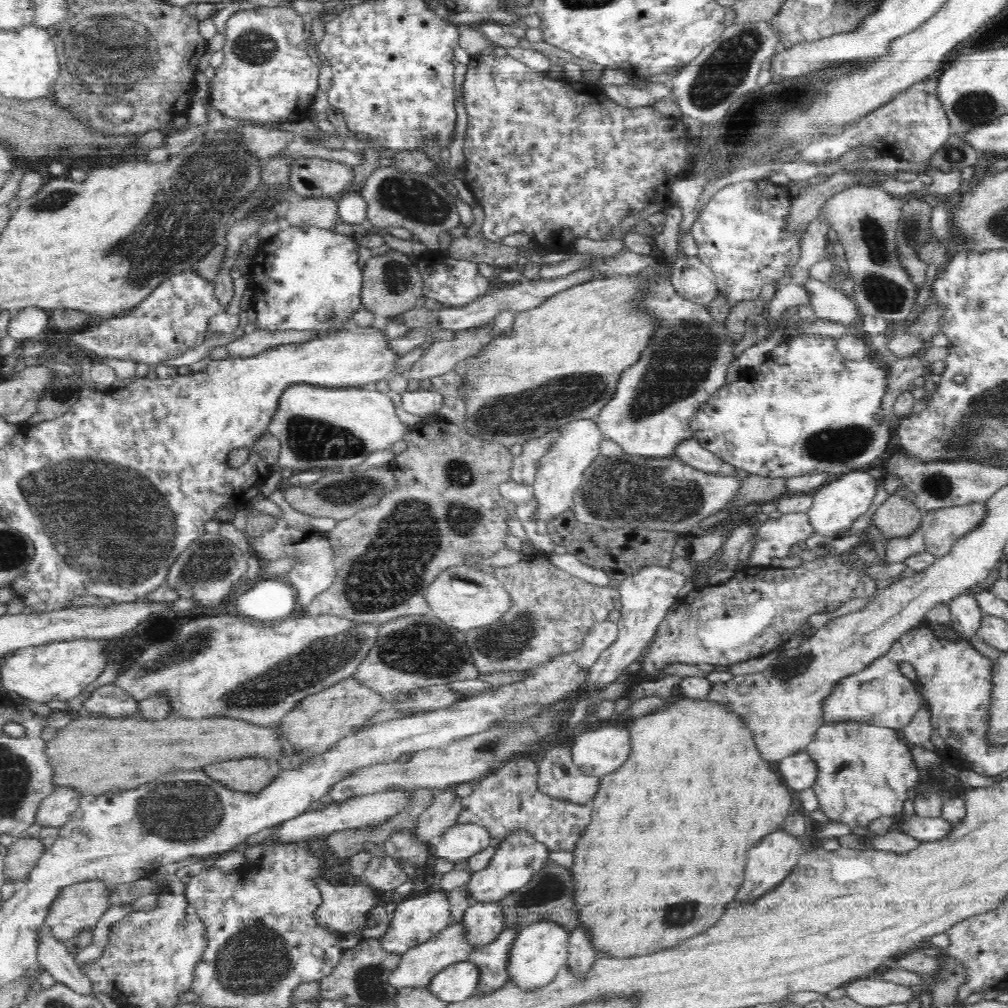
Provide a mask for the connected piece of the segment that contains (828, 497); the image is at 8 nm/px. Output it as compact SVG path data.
M874 468L856 469L836 476L826 485L816 489L812 493L813 505L806 512L814 533L822 536L842 536L861 515L870 510L869 506L876 494L877 481L878 474Z

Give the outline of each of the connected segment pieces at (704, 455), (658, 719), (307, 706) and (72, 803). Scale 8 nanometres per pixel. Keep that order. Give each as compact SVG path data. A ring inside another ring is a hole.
M692 438L684 440L676 446L675 457L693 468L715 475L732 476L736 472L736 467L723 462L716 455L712 455L712 452L704 449L700 442Z
M679 695L674 702L668 703L661 709L633 719L629 733L631 736L630 756L620 770L616 769L600 778L598 792L591 801L590 824L586 826L586 830L582 832L582 838L578 840L574 848L574 868L572 868L572 874L576 878L576 906L578 906L582 924L592 934L591 942L594 949L597 954L606 952L610 956L620 956L620 958L642 956L644 952L672 948L684 938L700 934L708 930L712 924L716 924L718 918L724 914L726 904L734 900L738 886L744 880L748 850L756 846L760 838L780 828L784 818L790 814L792 796L795 798L795 792L782 784L780 776L774 772L770 762L766 762L764 758L760 760L760 752L756 748L752 731L746 727L746 723L740 719L740 716L724 703L716 703L708 699L688 699Z
M352 676L322 692L303 698L292 712L288 712L282 718L280 726L284 730L284 736L298 750L298 754L310 754L314 757L330 750L339 740L356 733L366 726L376 712L386 707L387 704L380 693L368 688Z
M55 787L50 796L40 802L36 823L42 827L64 826L70 815L79 806L82 795L72 787Z

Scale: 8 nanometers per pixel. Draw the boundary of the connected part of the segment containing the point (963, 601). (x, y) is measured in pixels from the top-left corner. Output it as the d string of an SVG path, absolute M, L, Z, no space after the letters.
M976 593L959 594L949 602L949 607L951 616L949 623L965 640L970 641L970 638L977 634L984 617L976 601Z

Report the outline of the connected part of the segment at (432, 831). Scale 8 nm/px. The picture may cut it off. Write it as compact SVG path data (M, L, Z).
M454 785L436 792L432 804L417 818L415 838L428 844L436 841L448 828L456 825L462 806L462 799L456 795Z

